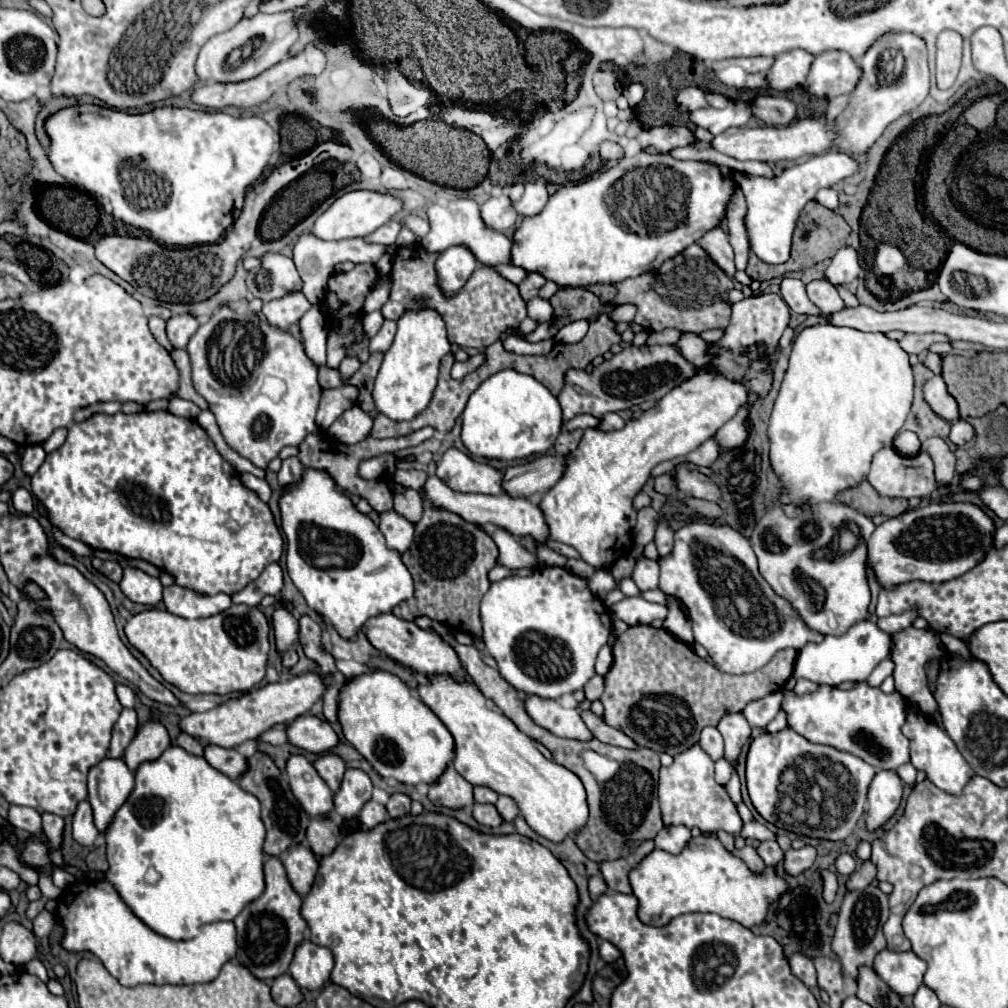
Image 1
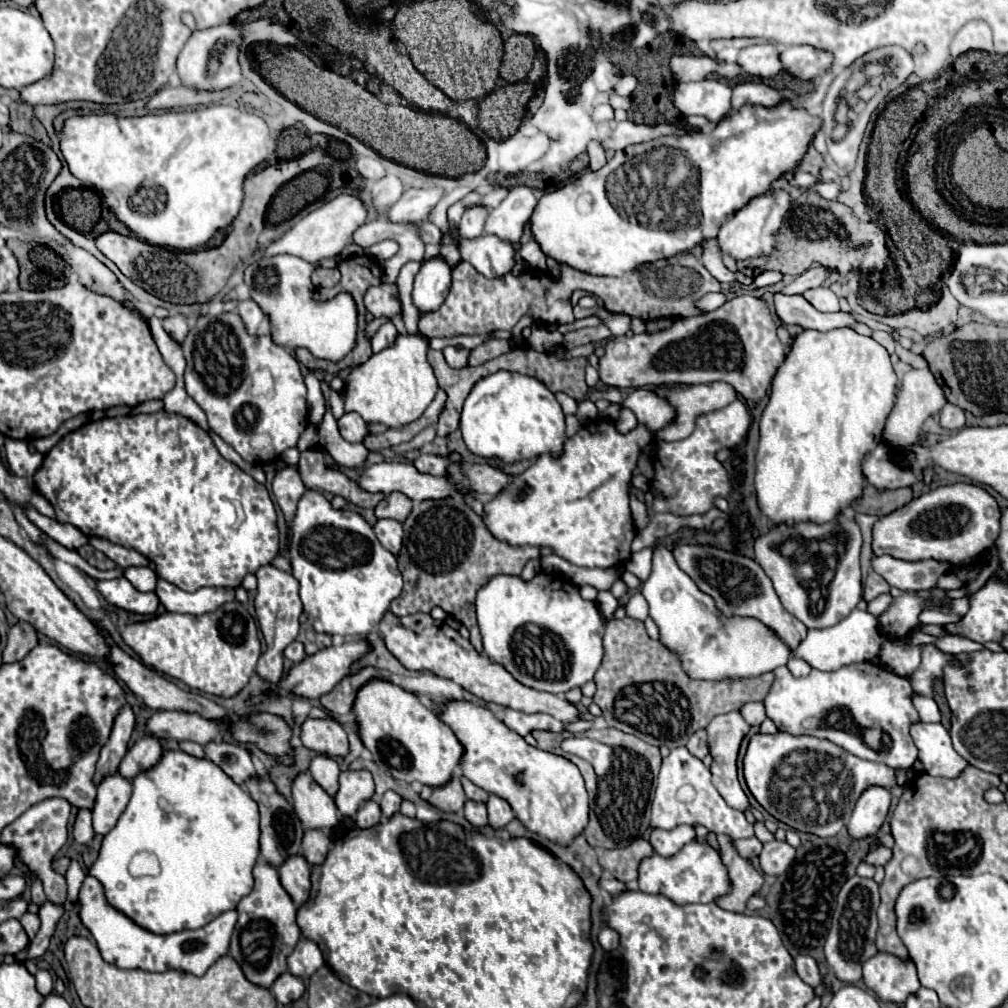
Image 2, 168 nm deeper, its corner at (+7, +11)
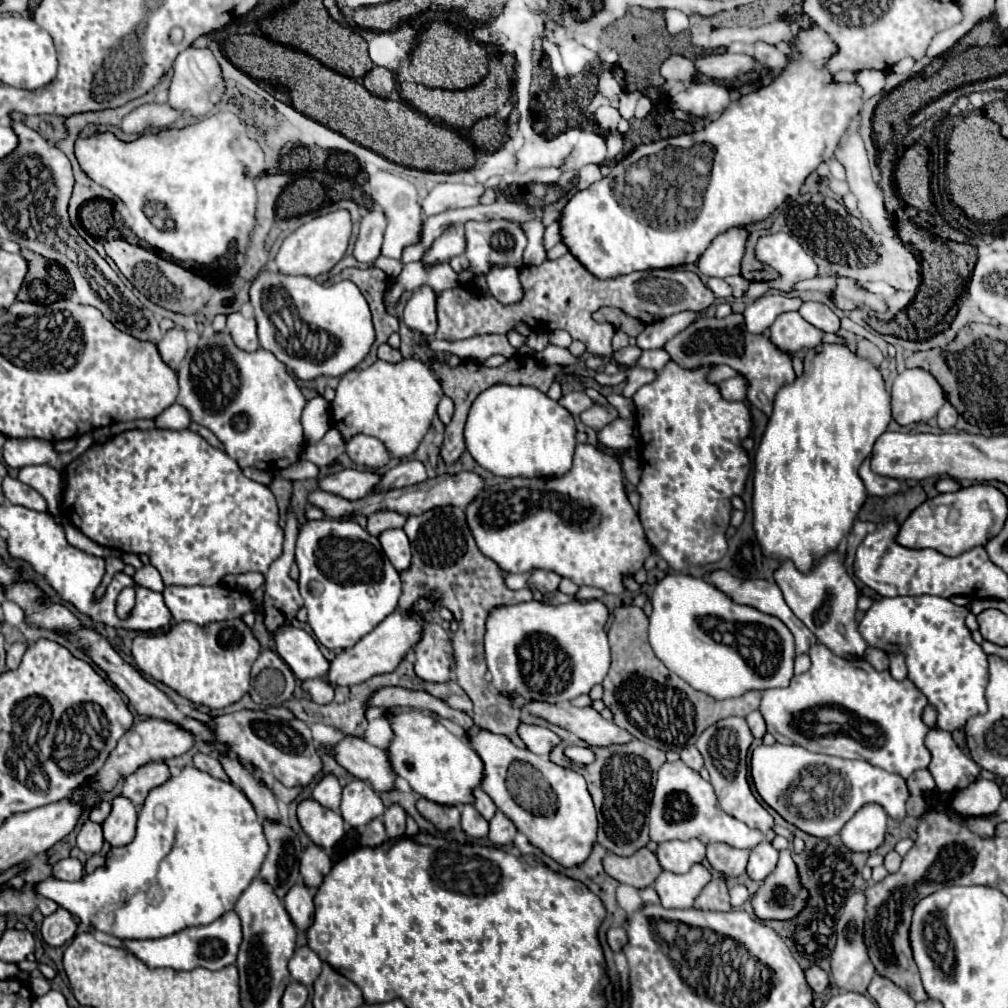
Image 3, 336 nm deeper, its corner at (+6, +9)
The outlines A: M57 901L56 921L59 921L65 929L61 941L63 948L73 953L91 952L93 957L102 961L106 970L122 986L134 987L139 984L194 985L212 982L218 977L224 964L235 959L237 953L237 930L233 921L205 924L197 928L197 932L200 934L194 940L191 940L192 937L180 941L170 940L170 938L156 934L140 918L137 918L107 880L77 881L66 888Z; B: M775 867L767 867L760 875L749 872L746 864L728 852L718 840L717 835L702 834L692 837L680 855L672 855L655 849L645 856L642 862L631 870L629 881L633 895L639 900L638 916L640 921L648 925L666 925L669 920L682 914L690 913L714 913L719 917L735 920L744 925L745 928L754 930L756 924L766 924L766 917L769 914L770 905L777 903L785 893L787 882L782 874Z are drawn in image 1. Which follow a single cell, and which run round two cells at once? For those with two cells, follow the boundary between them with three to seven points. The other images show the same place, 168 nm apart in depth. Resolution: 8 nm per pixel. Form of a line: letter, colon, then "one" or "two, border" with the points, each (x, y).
A: one
B: one

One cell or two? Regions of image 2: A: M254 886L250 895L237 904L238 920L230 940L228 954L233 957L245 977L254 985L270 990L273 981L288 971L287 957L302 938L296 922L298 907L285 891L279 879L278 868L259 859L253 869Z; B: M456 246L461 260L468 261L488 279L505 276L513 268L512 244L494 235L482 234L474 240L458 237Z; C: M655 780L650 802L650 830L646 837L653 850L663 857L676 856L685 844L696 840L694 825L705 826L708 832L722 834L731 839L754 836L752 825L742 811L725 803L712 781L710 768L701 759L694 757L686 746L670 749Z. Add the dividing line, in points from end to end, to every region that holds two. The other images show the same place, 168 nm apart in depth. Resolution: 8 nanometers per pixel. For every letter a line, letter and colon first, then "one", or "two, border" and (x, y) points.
A: one
B: one
C: two, border (692, 826), (682, 823), (669, 829), (650, 828)

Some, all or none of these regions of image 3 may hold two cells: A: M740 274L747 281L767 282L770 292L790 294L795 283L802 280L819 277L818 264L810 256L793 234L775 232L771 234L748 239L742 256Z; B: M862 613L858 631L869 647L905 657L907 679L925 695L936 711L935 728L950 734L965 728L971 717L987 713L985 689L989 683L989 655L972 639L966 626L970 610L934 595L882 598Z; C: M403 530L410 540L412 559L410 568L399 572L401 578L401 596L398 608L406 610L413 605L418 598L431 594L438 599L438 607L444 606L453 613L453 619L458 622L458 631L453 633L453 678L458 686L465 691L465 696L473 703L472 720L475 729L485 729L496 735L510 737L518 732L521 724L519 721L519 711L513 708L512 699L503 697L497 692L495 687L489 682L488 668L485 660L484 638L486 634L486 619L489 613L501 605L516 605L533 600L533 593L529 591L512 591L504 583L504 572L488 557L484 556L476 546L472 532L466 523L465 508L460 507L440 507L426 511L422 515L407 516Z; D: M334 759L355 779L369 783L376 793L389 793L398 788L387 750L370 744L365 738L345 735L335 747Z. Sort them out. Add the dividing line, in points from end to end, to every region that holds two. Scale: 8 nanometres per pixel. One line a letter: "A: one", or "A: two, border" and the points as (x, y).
A: two, border (756, 237), (754, 244), (755, 258), (777, 272), (776, 276), (766, 281)
B: one
C: one
D: one

